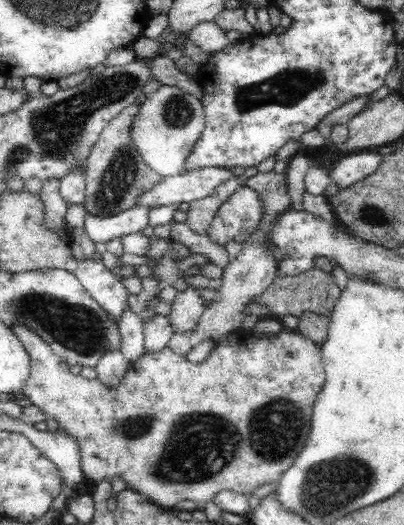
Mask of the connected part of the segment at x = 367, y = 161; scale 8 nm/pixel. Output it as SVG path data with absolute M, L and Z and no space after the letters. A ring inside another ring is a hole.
M371 151L343 155L331 165L331 181L339 187L339 191L345 191L345 189L353 187L355 183L367 179L373 171L377 171L381 159L383 157L379 157Z

